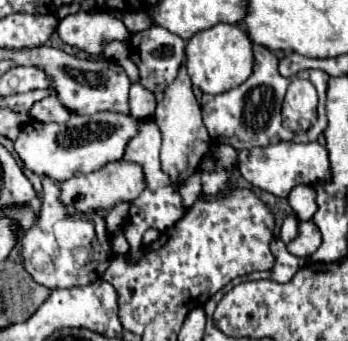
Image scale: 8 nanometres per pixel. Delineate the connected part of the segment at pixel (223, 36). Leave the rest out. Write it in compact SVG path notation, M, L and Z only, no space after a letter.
M217 23L211 29L195 33L185 47L185 67L191 77L191 83L199 87L203 93L225 93L239 83L243 83L251 75L253 67L253 51L251 51L251 39L247 39L247 33L239 25L229 23Z

